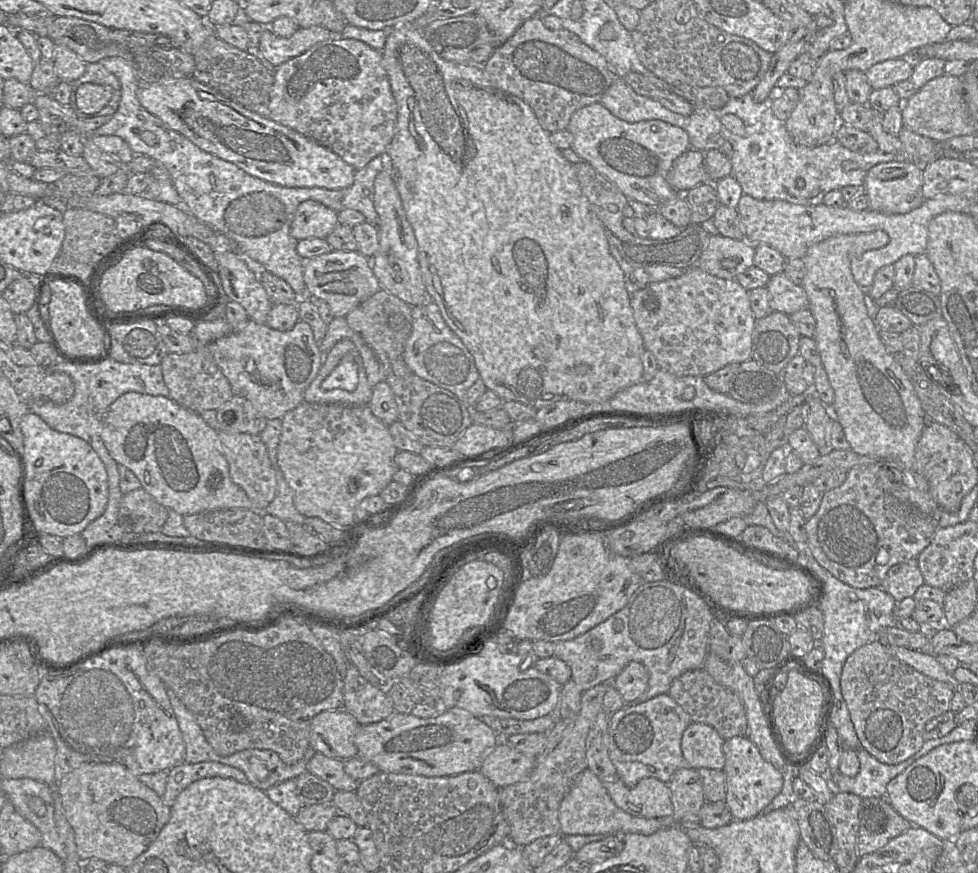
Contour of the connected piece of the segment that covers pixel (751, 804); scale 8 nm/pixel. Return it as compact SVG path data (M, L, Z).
M735 736L724 741L723 753L726 776L725 803L734 820L748 820L761 814L783 787L782 771L761 756L756 745L747 736Z

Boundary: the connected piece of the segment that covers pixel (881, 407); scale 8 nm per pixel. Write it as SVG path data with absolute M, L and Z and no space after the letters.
M877 230L871 233L837 234L812 244L802 258L805 264L802 286L807 294L808 308L816 321L814 340L822 366L834 391L831 411L843 428L850 444L850 450L862 456L900 465L903 468L901 482L890 480L888 468L879 470L878 479L882 489L900 501L915 506L923 513L935 515L939 510L938 505L933 499L927 480L916 470L915 463L916 447L922 431L927 426L927 416L901 365L887 352L879 335L880 329L868 315L864 302L866 291L858 286L851 272L852 259L861 256L868 250L882 248L888 242L888 234L885 231Z

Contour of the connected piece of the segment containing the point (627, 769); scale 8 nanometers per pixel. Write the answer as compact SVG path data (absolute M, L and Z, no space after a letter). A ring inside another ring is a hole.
M660 694L635 705L626 704L611 713L608 729L608 752L618 777L628 787L643 778L656 778L666 784L682 767L682 736L692 722L690 715L669 694Z

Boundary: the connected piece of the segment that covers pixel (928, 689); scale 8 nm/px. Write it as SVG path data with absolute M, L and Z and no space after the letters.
M880 641L866 644L848 656L842 668L840 688L861 747L879 762L888 765L905 761L921 749L924 726L932 718L950 710L954 694L951 684L918 672L896 658L889 646Z

